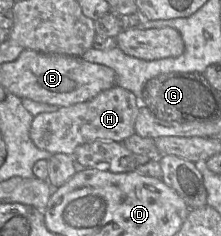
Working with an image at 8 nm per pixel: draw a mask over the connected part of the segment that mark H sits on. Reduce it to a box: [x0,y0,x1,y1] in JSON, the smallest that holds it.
[30,85,140,155]

